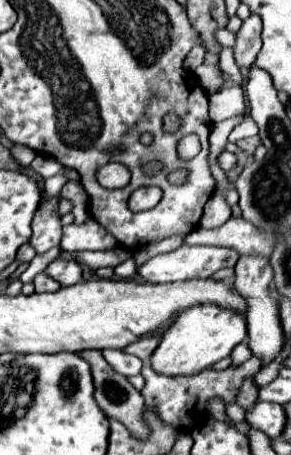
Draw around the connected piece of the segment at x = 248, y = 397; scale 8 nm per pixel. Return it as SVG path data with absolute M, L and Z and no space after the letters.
M247 379L237 395L237 403L243 407L243 409L251 409L255 403L257 403L257 387L253 385L253 379Z

